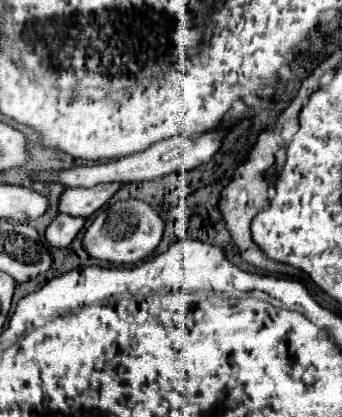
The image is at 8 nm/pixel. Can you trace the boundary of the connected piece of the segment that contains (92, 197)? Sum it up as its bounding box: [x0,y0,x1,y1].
[58,184,122,216]

